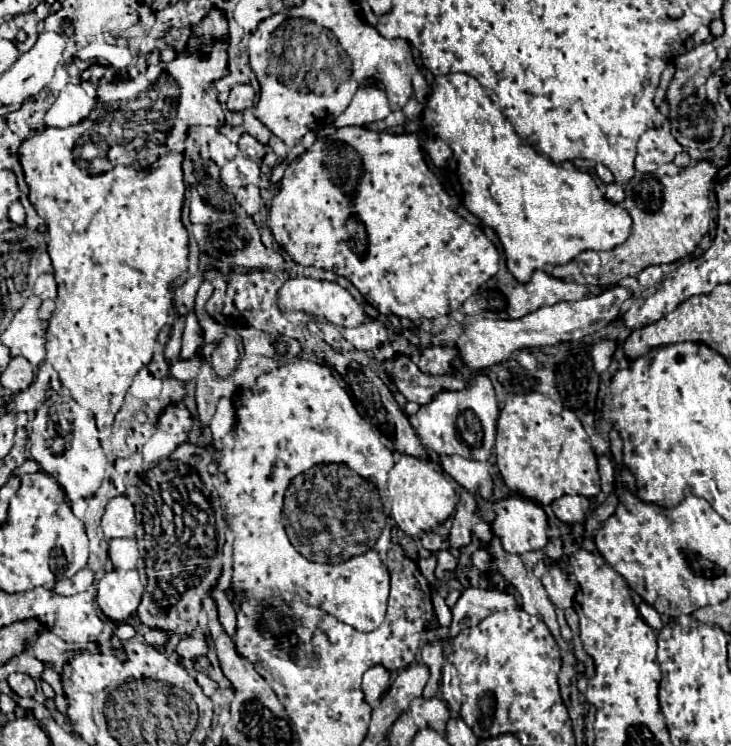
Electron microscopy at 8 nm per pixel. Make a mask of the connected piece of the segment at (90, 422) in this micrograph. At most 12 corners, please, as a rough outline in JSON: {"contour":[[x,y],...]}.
{"contour":[[48,395],[30,427],[30,459],[68,503],[108,471],[92,413]]}

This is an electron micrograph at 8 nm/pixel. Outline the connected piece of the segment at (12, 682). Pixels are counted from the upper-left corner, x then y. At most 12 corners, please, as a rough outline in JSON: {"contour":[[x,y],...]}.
{"contour":[[12,673],[6,681],[18,697],[32,697],[34,685],[24,673]]}

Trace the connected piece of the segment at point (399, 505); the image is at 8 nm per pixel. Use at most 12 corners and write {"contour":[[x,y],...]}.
{"contour":[[402,455],[386,493],[410,537],[454,514],[456,482],[430,460]]}

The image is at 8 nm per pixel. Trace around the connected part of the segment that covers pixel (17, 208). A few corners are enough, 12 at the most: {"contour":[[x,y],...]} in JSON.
{"contour":[[12,203],[8,209],[8,219],[16,225],[24,223],[24,207]]}

